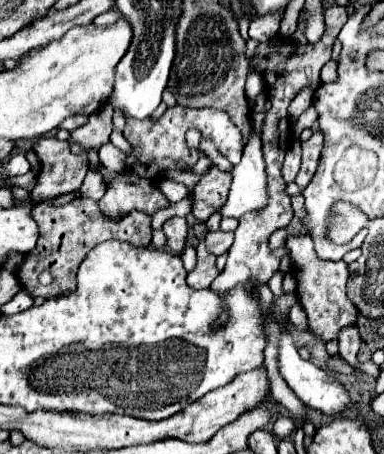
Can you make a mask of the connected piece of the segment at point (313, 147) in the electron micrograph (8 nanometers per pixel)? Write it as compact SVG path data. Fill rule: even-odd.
M314 131L312 137L302 143L302 165L300 165L300 171L298 171L298 177L296 177L296 183L302 189L314 177L314 171L316 171L318 159L320 159L320 151L322 151L322 133Z

